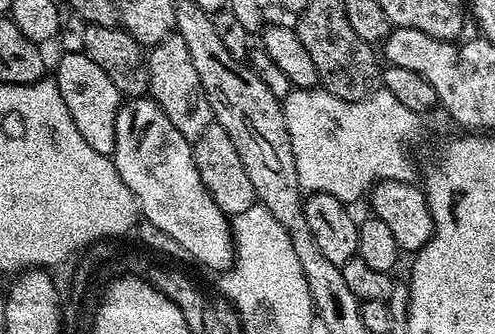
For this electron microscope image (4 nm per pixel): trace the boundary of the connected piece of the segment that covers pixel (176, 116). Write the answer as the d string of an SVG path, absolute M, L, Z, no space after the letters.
M172 34L160 44L150 49L147 58L147 69L151 79L150 99L169 118L169 122L189 141L196 141L205 134L205 130L213 123L209 98L201 86L201 78L197 78L197 70L193 66L193 58L189 58L189 46L185 46L185 38Z

